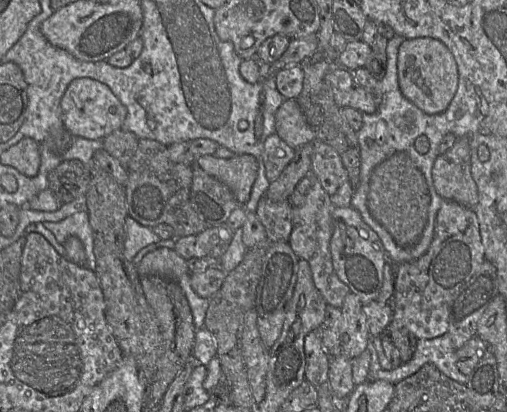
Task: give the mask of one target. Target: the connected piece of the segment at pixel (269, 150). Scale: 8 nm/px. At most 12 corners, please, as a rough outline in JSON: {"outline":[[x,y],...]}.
{"outline":[[277,133],[264,142],[262,160],[269,182],[295,155]]}

